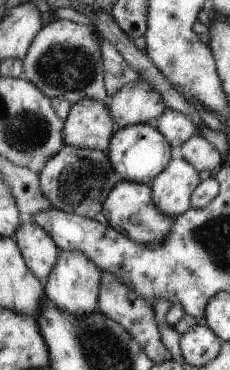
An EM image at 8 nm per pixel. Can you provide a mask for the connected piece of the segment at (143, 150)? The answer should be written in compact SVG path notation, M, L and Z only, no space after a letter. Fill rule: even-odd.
M153 123L130 124L115 130L106 150L114 171L122 180L149 184L170 163L170 142Z

